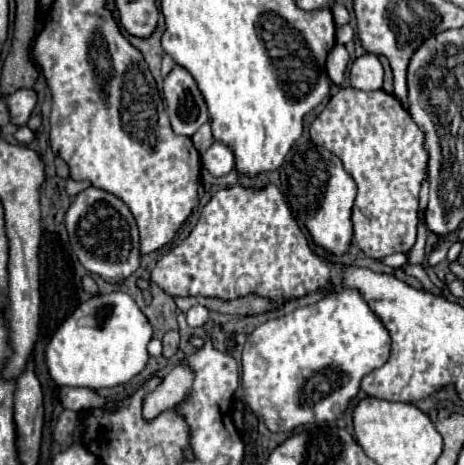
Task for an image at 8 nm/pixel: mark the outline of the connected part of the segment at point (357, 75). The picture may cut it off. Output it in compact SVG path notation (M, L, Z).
M364 54L354 60L350 68L350 86L358 90L380 90L384 80L384 70L374 54Z

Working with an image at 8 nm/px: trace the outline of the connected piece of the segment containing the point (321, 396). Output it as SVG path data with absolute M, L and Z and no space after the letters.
M342 290L320 298L316 304L258 326L242 348L242 388L250 410L262 416L272 432L288 432L300 424L332 422L344 414L360 390L360 380L380 368L390 356L390 336L356 290Z

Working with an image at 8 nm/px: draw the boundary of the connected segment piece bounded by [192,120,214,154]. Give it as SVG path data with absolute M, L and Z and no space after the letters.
M210 120L198 128L198 132L192 136L192 142L200 154L204 154L214 144L214 134L210 134Z

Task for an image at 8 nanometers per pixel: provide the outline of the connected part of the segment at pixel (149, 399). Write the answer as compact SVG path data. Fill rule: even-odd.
M178 364L168 376L164 376L162 384L146 396L144 400L144 418L150 420L160 412L172 408L190 392L194 382L194 370L188 364Z

